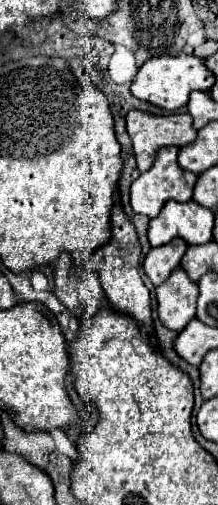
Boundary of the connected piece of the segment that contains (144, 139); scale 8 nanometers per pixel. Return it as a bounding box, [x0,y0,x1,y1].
[125,111,197,173]

